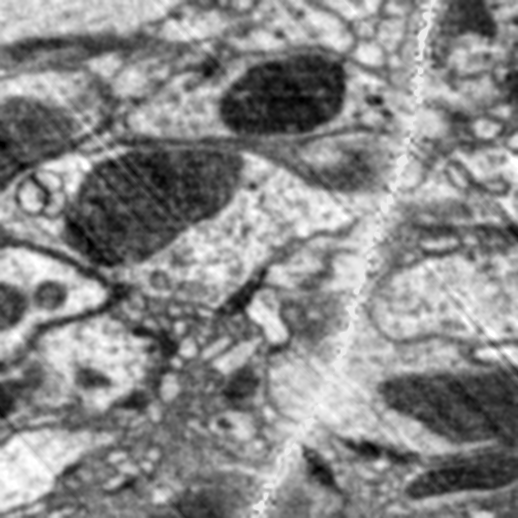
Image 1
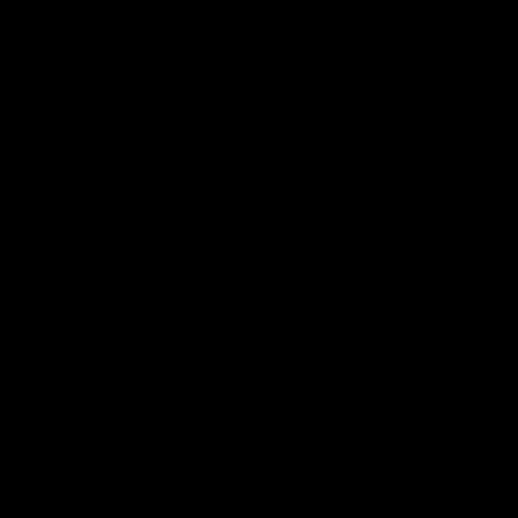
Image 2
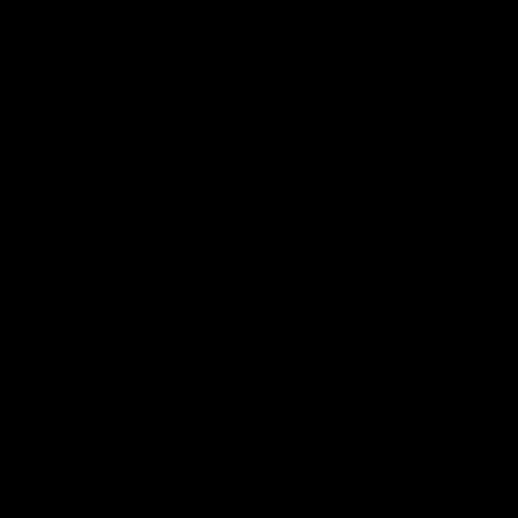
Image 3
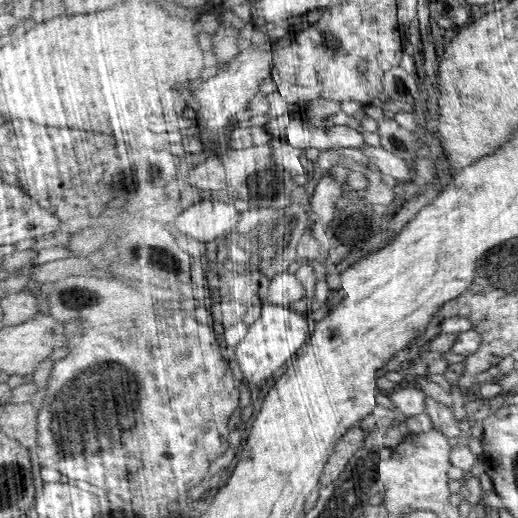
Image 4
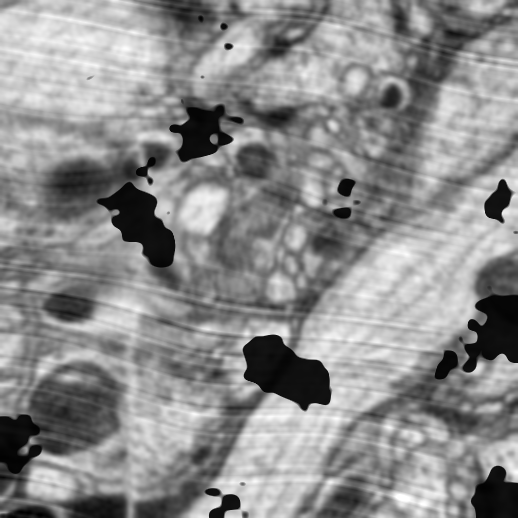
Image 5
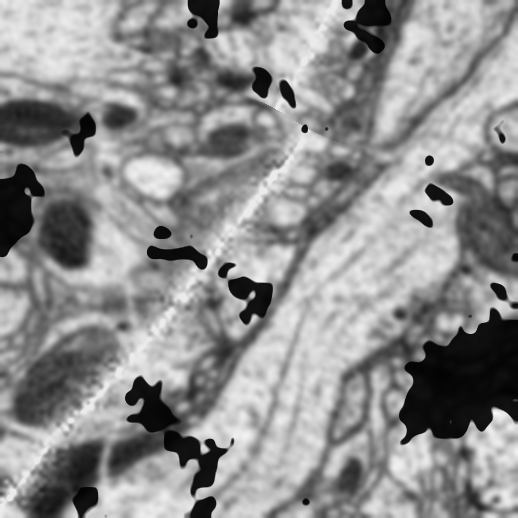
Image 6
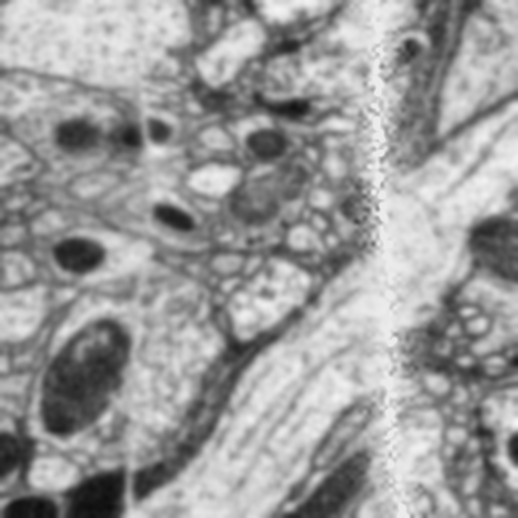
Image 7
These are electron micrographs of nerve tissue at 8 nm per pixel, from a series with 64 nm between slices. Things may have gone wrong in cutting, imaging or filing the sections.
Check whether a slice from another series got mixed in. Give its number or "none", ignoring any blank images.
1

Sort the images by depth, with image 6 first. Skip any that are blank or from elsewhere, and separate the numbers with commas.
6, 5, 7, 4

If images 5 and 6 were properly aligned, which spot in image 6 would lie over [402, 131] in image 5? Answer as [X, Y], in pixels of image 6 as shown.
[373, 74]

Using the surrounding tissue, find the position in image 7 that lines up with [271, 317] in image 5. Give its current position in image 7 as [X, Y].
[293, 262]

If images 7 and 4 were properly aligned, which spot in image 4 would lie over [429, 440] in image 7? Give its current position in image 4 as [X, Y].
[437, 462]

